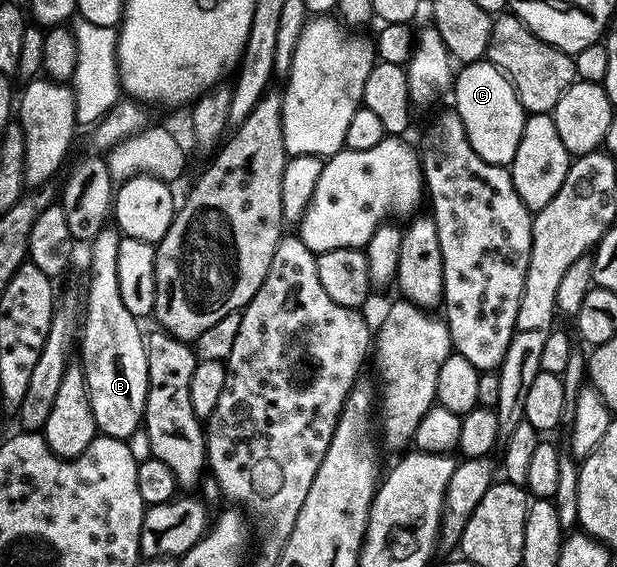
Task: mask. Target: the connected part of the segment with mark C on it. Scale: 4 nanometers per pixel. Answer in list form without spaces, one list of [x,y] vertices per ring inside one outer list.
[[[471,61],[463,64],[461,68],[454,81],[452,105],[458,110],[464,123],[468,143],[472,143],[472,151],[476,151],[480,159],[493,165],[508,167],[516,155],[516,147],[520,147],[520,135],[524,131],[528,116],[522,108],[518,92],[514,90],[510,78],[491,61]]]

